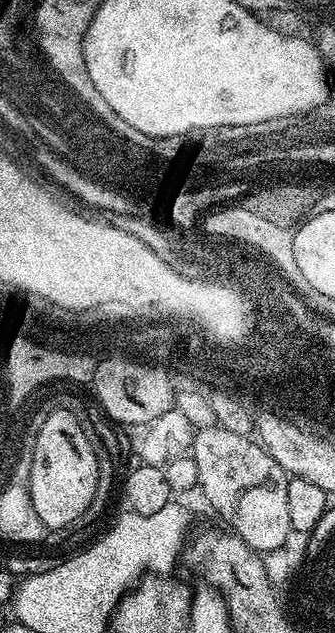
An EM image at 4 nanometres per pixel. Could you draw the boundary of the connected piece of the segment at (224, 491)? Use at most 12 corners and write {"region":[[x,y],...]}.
{"region":[[194,432],[199,489],[262,555],[283,547],[290,474],[252,436]]}

